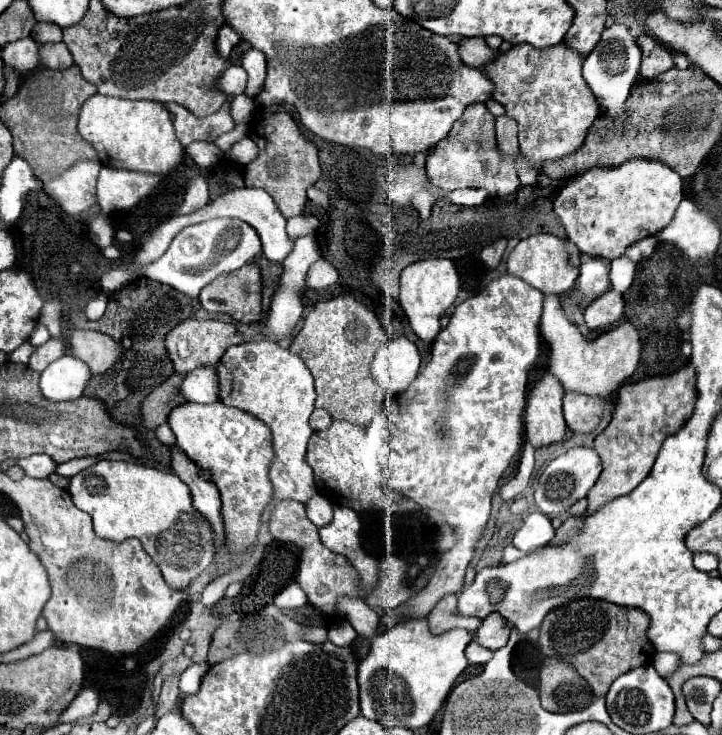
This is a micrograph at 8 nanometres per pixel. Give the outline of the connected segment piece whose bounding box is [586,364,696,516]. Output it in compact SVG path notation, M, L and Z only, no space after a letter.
M688 364L670 376L654 376L636 384L626 384L618 392L618 404L608 428L596 436L594 450L602 460L602 474L588 494L588 514L600 506L634 490L652 470L656 454L666 436L678 432L694 410L694 368Z

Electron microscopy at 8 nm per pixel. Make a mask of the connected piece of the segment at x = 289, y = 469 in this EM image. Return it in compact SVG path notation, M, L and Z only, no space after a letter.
M268 340L244 342L224 352L216 364L216 374L220 402L254 414L272 430L274 460L270 466L270 482L274 488L274 502L288 498L306 504L316 494L312 470L304 460L308 440L314 432L308 418L315 409L316 390L312 374L302 358Z

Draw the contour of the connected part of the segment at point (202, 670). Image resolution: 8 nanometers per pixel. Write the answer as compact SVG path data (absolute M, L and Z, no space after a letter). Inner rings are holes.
M198 662L188 666L182 676L180 676L180 698L186 698L188 694L196 694L200 688L200 682L204 678L204 674L208 672L210 664L208 662Z

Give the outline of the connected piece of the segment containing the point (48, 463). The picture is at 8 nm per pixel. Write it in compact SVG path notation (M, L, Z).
M44 454L20 458L20 460L18 460L18 466L24 470L26 476L32 476L32 478L48 478L48 476L56 470L54 460L50 460L50 458L44 456Z

